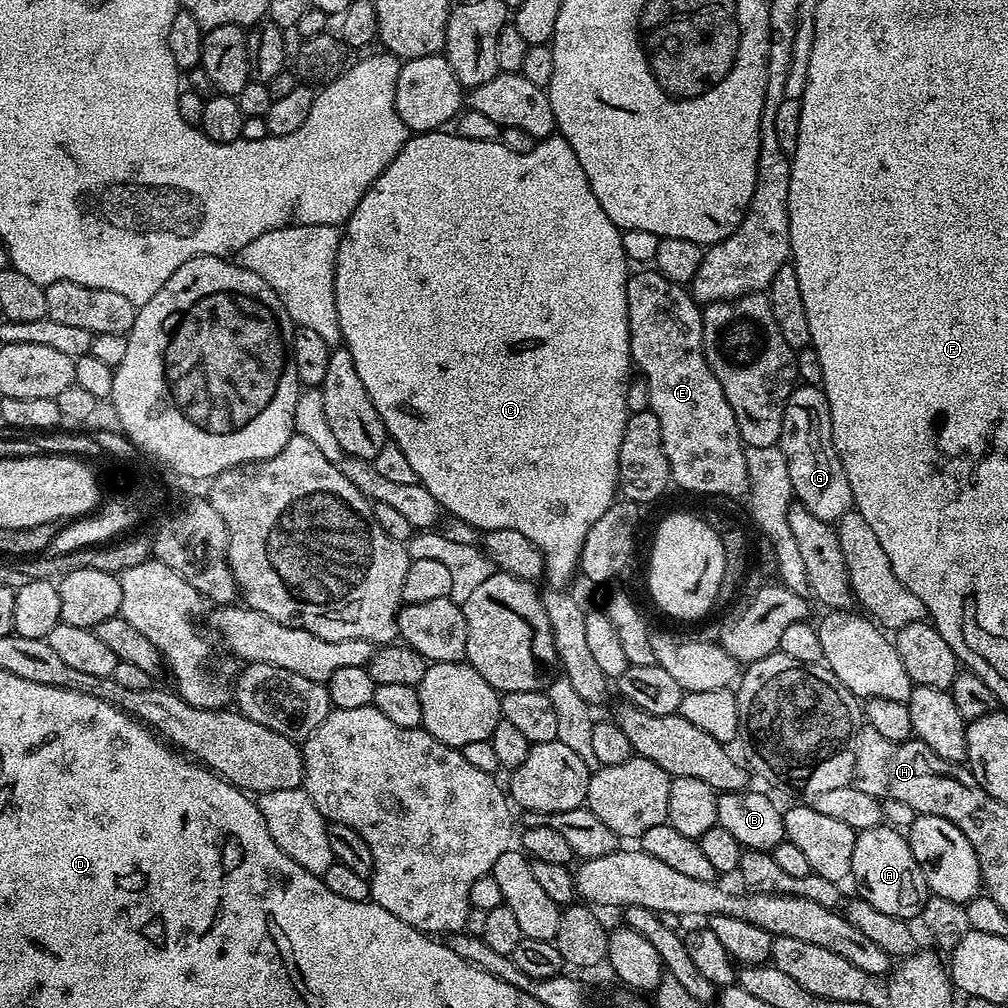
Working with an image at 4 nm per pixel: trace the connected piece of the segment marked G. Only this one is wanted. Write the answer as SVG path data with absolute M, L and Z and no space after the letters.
M801 383L793 387L784 407L778 447L786 454L792 495L814 518L838 522L853 507L850 482L832 441L830 406L823 387Z

